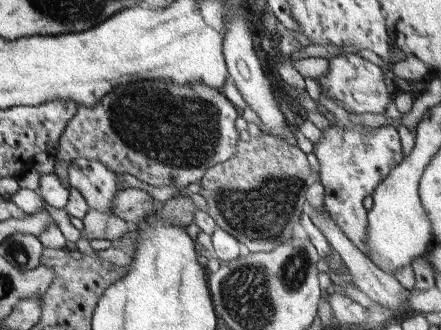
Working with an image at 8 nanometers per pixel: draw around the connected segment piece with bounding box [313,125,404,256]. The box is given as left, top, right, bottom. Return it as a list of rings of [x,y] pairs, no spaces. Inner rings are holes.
[[[330,126],[321,130],[322,138],[313,146],[313,152],[319,162],[319,180],[325,188],[324,202],[328,214],[338,224],[338,228],[348,236],[348,240],[368,256],[368,211],[364,209],[362,200],[372,194],[382,179],[402,162],[404,152],[396,127],[376,127],[372,132],[366,132],[366,128],[362,127]]]

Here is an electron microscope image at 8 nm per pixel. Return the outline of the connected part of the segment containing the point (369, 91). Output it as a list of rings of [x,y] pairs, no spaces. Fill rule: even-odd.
[[[356,53],[336,55],[327,60],[328,71],[316,79],[321,89],[320,96],[326,96],[338,106],[343,106],[346,110],[350,109],[356,114],[374,112],[385,115],[386,108],[390,106],[390,102],[393,102],[393,95],[388,92],[388,86],[384,84],[385,76],[376,64]]]

